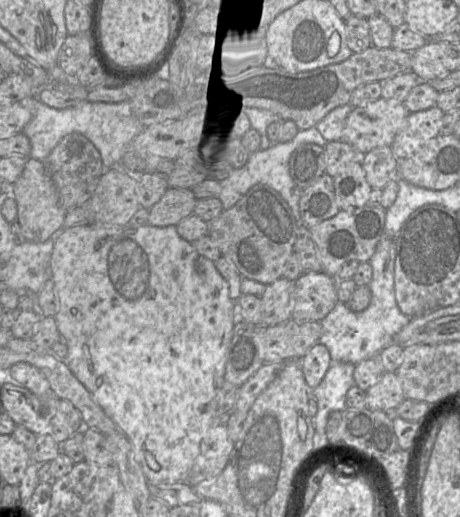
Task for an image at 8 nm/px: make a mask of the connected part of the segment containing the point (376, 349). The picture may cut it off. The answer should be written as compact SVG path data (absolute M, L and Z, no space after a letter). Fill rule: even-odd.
M384 233L369 261L373 269L372 280L368 285L371 290L369 306L363 311L354 312L346 303L338 302L333 310L320 321L322 334L319 343L328 348L332 362L357 364L376 356L413 319L402 313L396 301L391 239Z

